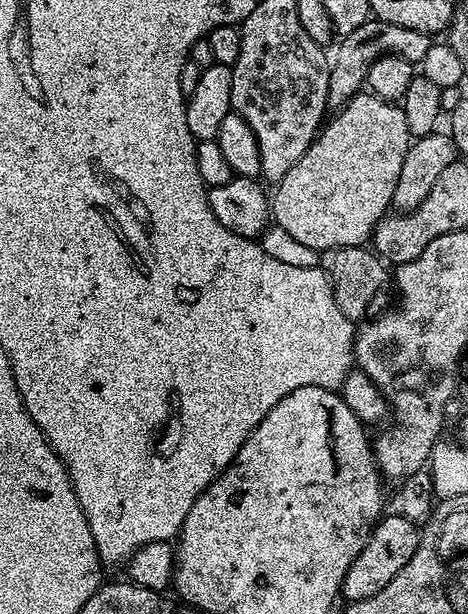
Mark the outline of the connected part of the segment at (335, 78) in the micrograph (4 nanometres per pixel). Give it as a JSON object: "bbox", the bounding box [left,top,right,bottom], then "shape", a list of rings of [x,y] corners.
{"bbox":[328,20,433,108],"shape":[[[369,20],[363,22],[354,32],[343,35],[339,39],[340,47],[336,50],[336,59],[331,59],[328,67],[328,105],[332,108],[345,106],[355,94],[365,89],[370,72],[370,64],[385,54],[396,54],[407,62],[419,64],[422,56],[426,56],[426,48],[430,48],[433,39],[422,32],[414,32],[414,28],[402,28],[398,24]]]}

